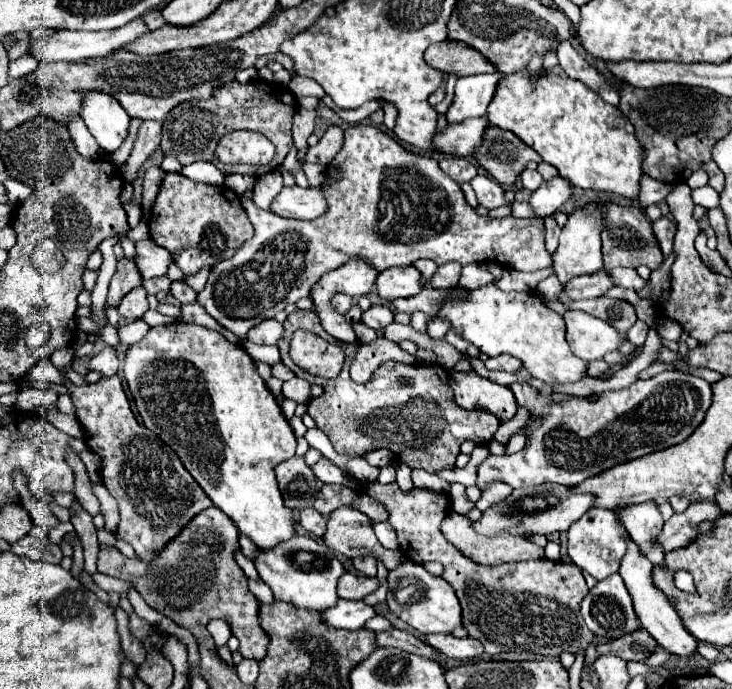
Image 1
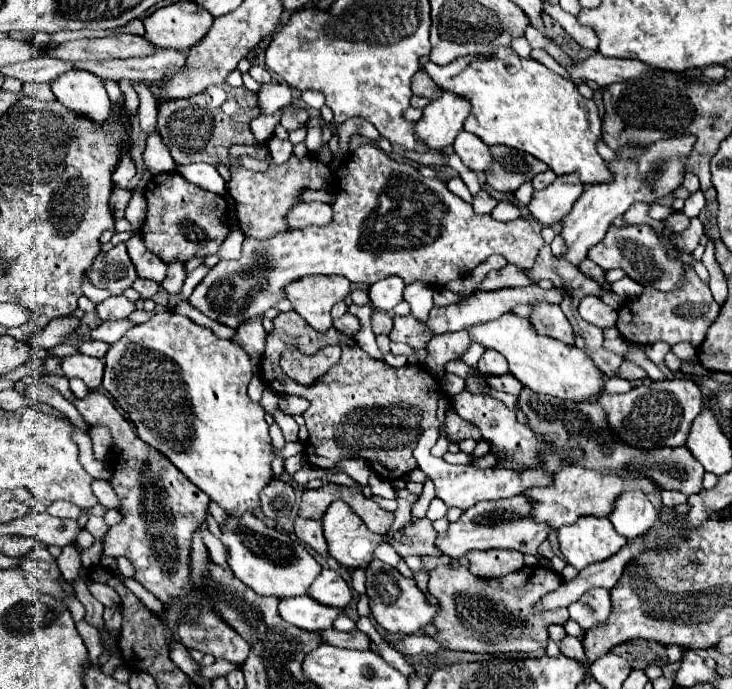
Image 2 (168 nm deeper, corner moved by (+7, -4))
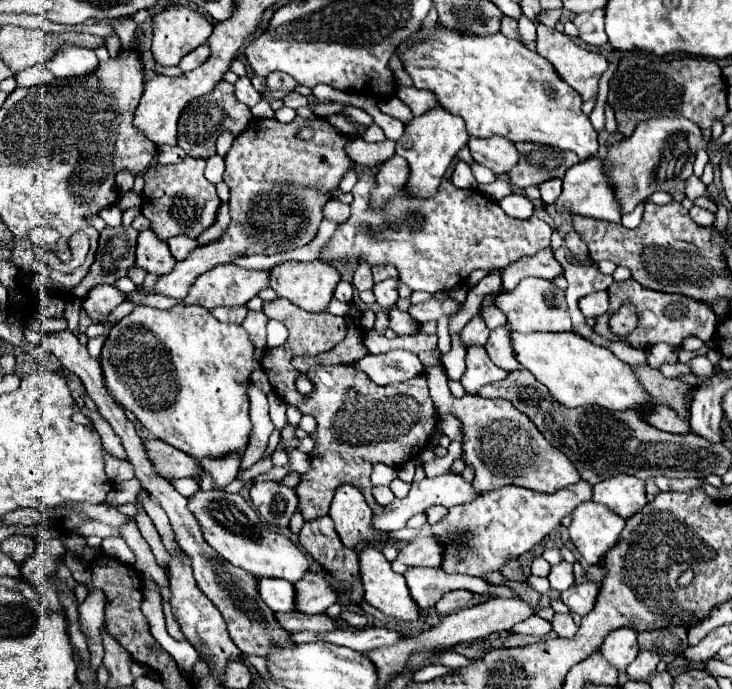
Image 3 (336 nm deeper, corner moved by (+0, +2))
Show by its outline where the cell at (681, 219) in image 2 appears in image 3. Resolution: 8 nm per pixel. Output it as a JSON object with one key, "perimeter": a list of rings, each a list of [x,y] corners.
{"perimeter":[[[691,207],[689,209],[689,215],[691,215],[691,219],[697,223],[697,225],[703,225],[703,227],[709,227],[709,225],[713,225],[713,213],[709,213],[709,211],[705,211],[705,209],[701,209],[701,207]]]}

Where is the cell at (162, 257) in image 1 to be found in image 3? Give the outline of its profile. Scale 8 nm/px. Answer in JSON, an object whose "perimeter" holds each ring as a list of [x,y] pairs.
{"perimeter":[[[151,229],[139,233],[135,255],[137,255],[137,265],[155,275],[171,273],[171,269],[175,267],[175,259],[171,257],[165,241],[155,237]]]}

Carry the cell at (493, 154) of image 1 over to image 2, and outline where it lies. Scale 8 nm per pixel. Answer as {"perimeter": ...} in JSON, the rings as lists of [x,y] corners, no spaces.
{"perimeter":[[[490,147],[490,151],[494,163],[492,171],[486,171],[486,181],[500,193],[514,193],[524,181],[550,169],[544,161],[522,151],[512,151],[510,147]]]}

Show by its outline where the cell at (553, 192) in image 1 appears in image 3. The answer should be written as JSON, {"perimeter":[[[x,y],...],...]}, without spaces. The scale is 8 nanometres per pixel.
{"perimeter":[[[591,157],[589,161],[573,165],[565,177],[563,177],[563,191],[553,203],[557,213],[571,213],[571,215],[583,215],[583,217],[593,217],[593,219],[603,219],[603,221],[613,221],[621,223],[619,215],[619,205],[615,201],[613,189],[607,185],[607,179],[603,175],[603,161],[599,157]]]}

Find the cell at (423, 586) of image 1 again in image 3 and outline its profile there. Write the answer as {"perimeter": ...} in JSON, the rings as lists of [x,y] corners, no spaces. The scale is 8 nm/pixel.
{"perimeter":[[[365,547],[359,553],[359,573],[365,585],[365,601],[369,605],[373,605],[375,609],[379,609],[383,615],[395,619],[395,621],[407,621],[407,623],[415,623],[421,617],[421,609],[419,605],[415,605],[415,599],[411,597],[411,591],[407,589],[407,581],[403,575],[397,575],[391,569],[391,563],[385,559],[385,555],[379,549],[369,549]]]}

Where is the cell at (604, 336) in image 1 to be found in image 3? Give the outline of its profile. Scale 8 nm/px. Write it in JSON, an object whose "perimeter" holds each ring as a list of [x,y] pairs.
{"perimeter":[[[527,277],[521,281],[513,291],[505,291],[497,297],[495,305],[507,315],[509,327],[519,333],[533,333],[533,331],[569,331],[571,319],[565,303],[565,291],[553,287],[545,279]]]}

